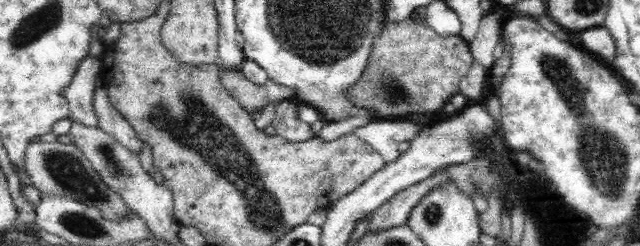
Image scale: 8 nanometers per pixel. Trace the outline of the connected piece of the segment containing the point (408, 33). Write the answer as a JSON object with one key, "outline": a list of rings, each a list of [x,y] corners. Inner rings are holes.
{"outline":[[[409,17],[399,24],[387,24],[381,38],[374,40],[369,64],[361,80],[349,90],[353,102],[369,108],[377,121],[395,121],[407,114],[427,114],[439,110],[456,93],[472,64],[472,55],[460,35],[437,35],[429,23],[413,24]]]}

